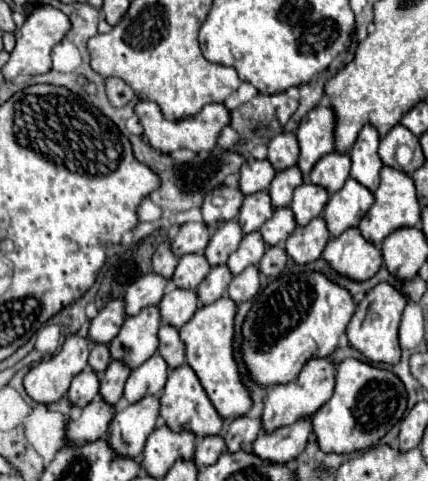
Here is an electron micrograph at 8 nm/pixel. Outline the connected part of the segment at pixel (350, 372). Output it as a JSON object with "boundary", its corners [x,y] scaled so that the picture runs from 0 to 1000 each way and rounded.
{"boundary":[[[808,744],[785,769],[785,807],[776,827],[729,865],[738,915],[757,940],[832,940],[874,927],[925,877],[939,873],[953,840],[944,794],[911,769],[869,761],[836,744]]]}

